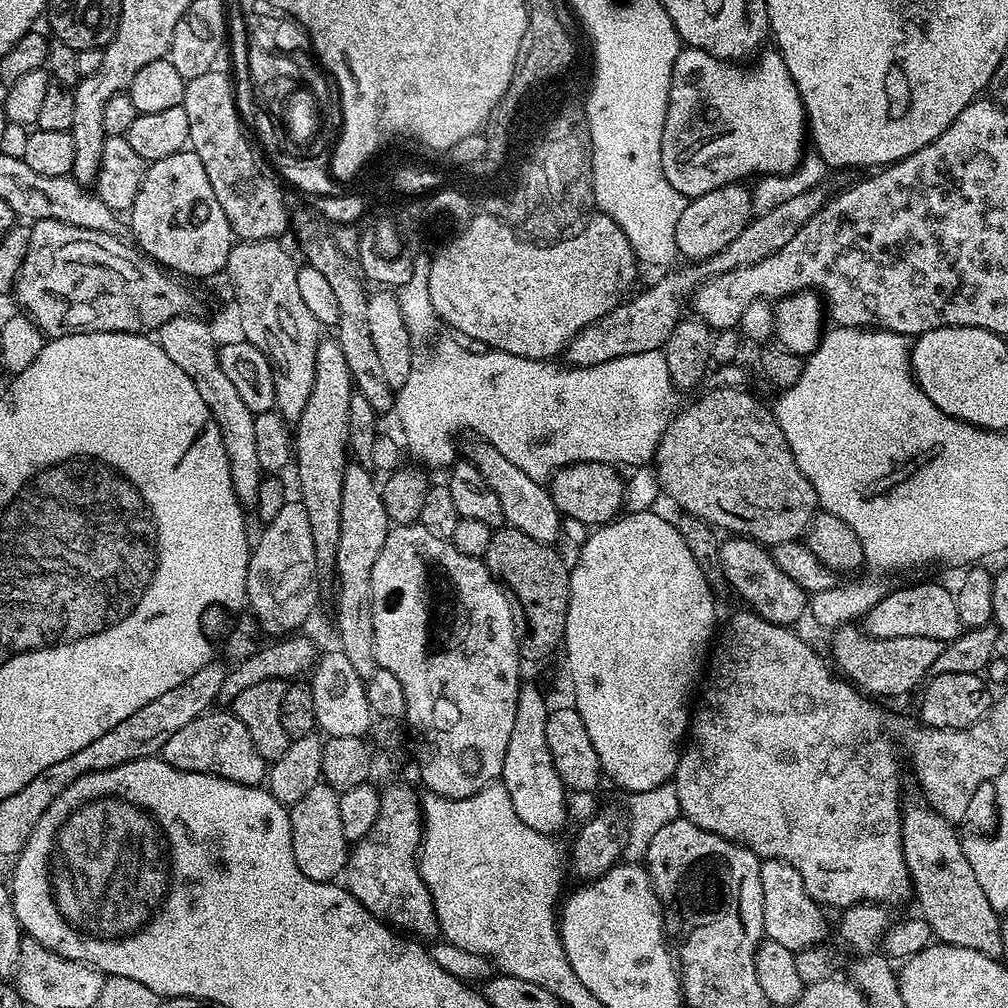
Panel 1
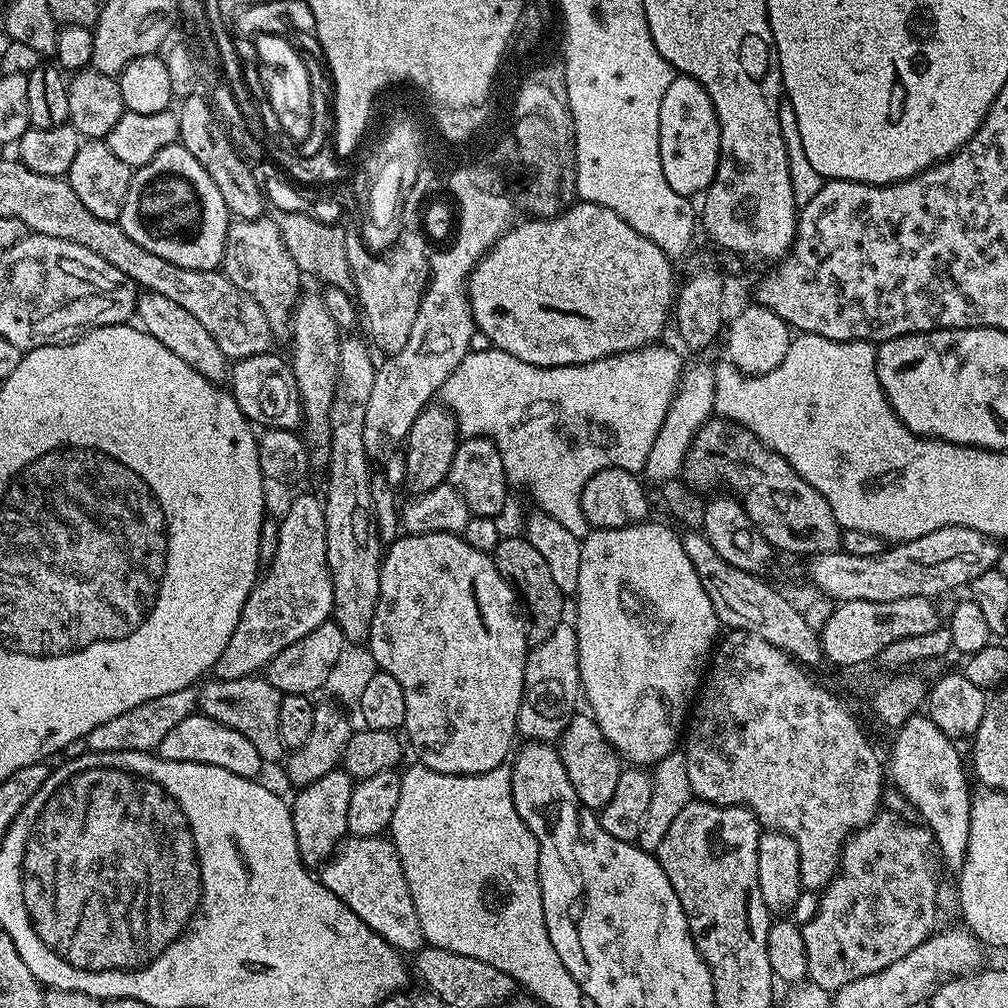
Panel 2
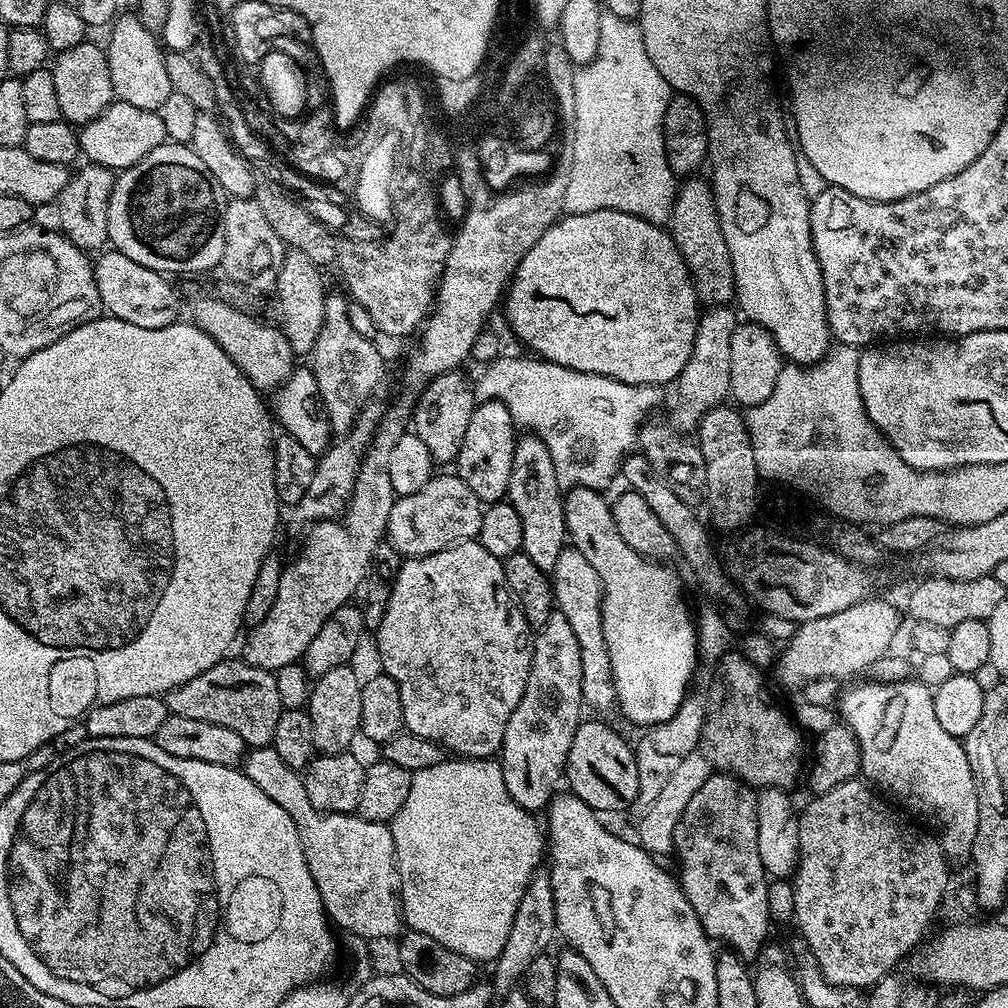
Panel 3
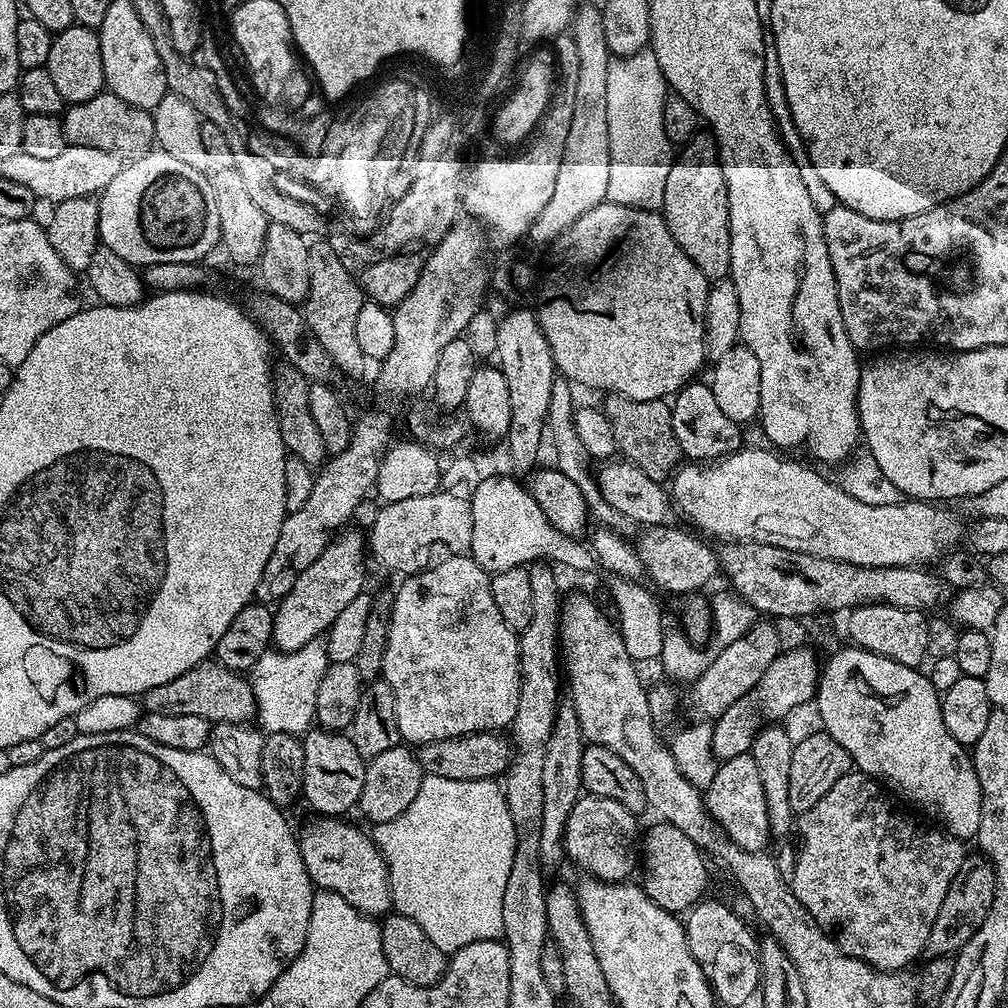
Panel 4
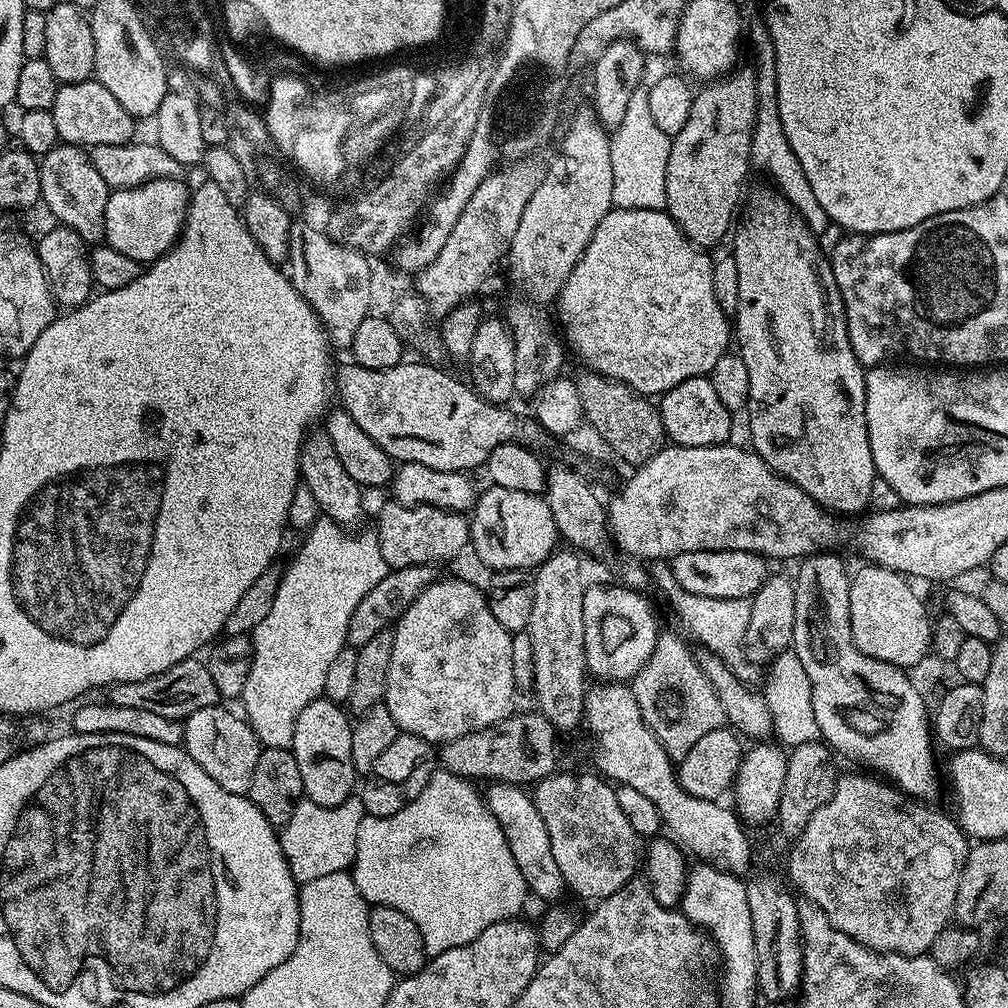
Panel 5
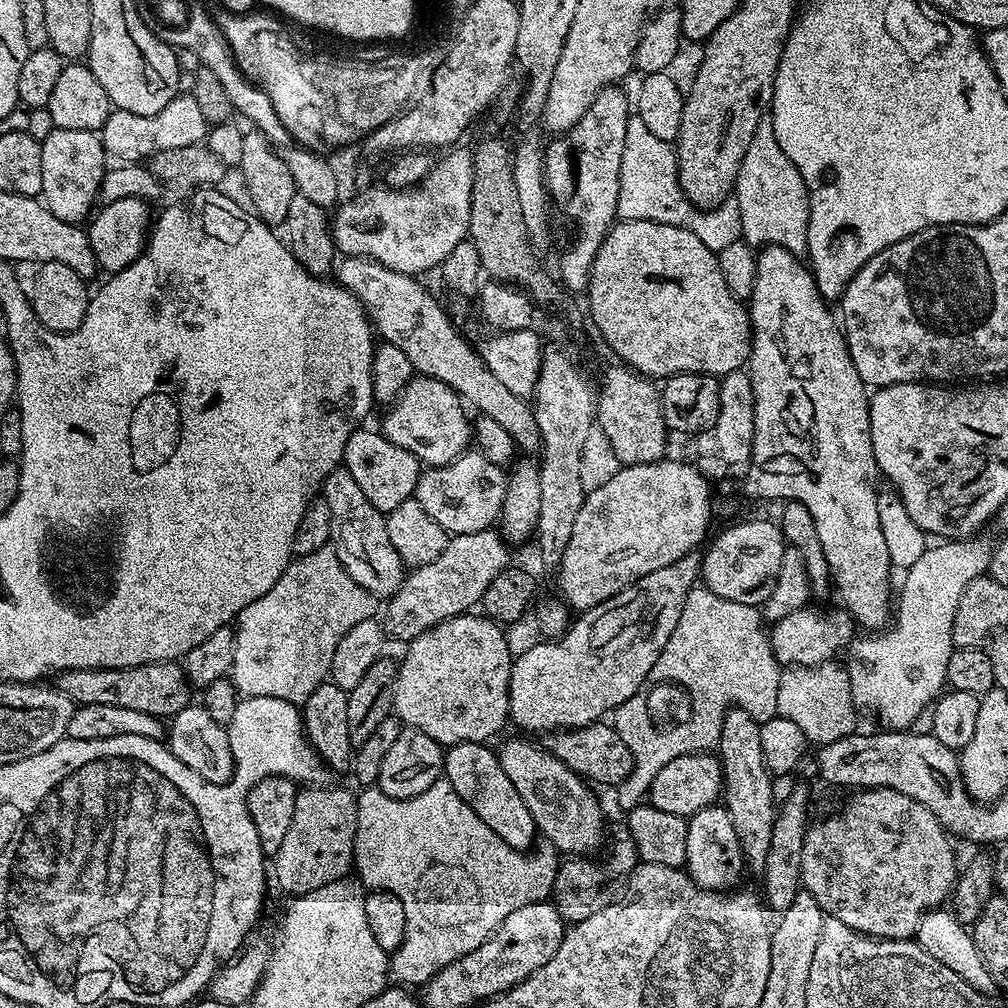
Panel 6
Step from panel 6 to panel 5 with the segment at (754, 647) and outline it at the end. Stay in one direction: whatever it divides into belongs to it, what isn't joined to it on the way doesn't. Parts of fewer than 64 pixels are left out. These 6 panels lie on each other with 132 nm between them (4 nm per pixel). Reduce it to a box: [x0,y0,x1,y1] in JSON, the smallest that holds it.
[630,560,751,758]

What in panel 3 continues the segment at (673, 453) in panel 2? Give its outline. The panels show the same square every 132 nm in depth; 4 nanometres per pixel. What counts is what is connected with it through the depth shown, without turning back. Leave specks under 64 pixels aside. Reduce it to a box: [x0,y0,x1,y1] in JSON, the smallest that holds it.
[662,306,738,433]

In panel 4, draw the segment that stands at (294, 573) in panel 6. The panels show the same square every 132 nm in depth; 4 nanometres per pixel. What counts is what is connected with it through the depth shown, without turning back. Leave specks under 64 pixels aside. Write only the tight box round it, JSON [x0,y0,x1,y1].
[250,639,328,736]

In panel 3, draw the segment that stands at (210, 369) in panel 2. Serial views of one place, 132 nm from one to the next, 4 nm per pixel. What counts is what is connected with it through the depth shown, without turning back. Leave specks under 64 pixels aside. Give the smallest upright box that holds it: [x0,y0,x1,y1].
[92,250,182,330]

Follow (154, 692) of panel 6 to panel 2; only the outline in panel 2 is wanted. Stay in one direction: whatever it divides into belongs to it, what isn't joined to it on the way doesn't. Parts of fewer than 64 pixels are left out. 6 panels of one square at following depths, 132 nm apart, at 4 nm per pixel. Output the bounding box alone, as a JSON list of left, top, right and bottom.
[198,675,286,762]

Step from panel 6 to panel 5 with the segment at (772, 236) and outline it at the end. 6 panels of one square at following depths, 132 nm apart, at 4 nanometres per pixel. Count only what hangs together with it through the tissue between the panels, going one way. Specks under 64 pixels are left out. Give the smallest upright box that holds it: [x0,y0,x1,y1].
[750,60,830,234]

